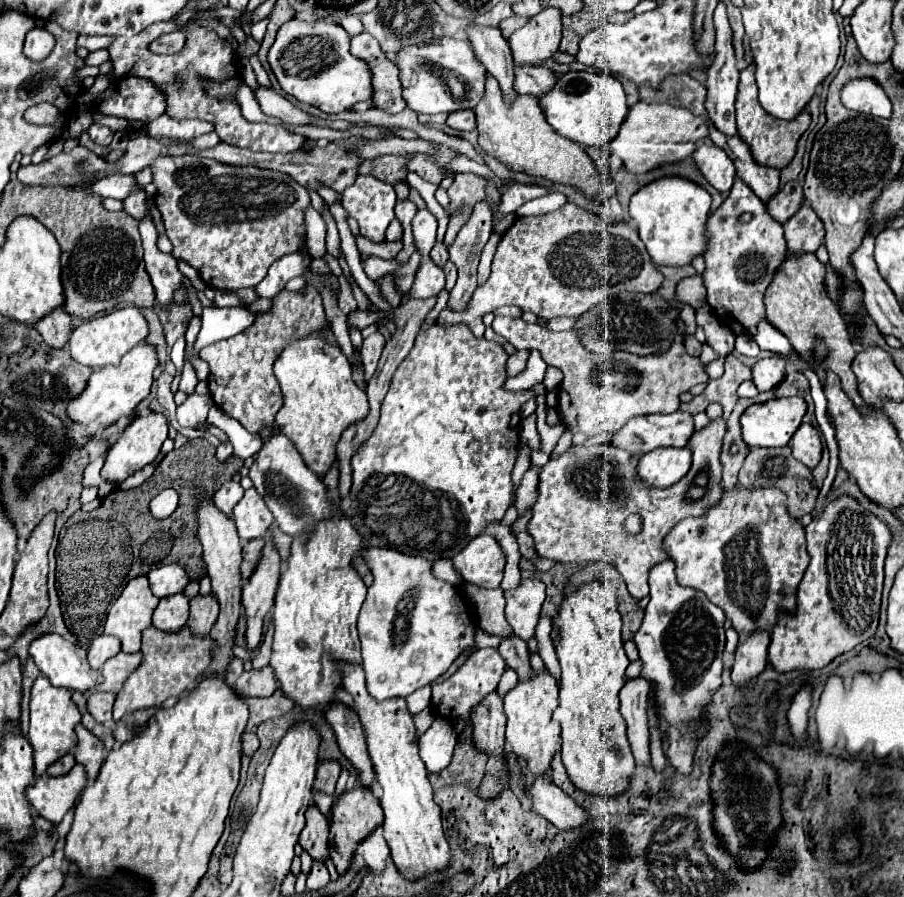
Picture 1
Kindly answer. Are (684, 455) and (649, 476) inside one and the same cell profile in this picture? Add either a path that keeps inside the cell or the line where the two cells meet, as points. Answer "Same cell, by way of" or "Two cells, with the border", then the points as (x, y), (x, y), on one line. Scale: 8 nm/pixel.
Same cell, by way of (673, 471), (653, 473)

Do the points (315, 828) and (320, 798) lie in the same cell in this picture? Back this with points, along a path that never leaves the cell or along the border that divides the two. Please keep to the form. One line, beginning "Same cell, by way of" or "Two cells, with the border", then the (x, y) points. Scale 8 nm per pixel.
Two cells, with the border (314, 804), (317, 808), (319, 808), (320, 812), (324, 814), (324, 816), (326, 816), (326, 818), (328, 818), (329, 820)

